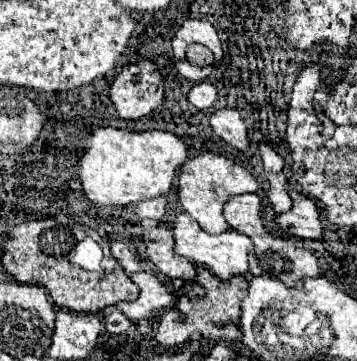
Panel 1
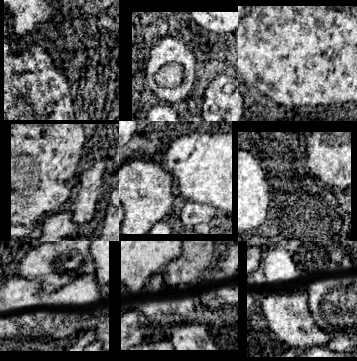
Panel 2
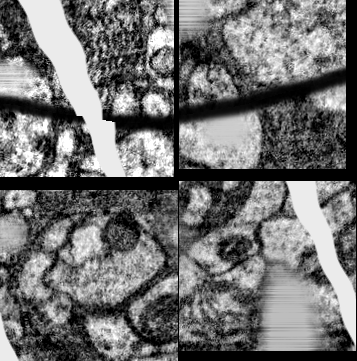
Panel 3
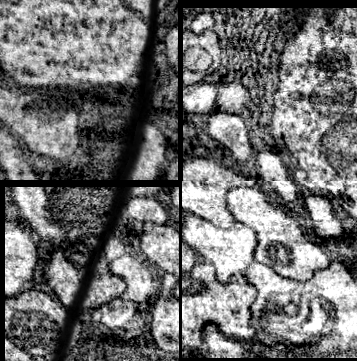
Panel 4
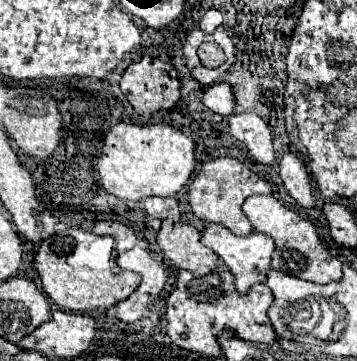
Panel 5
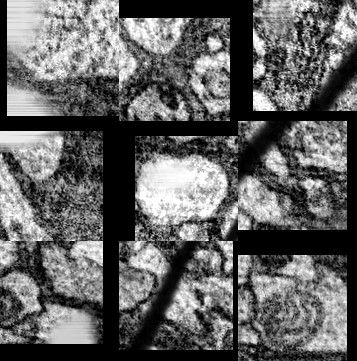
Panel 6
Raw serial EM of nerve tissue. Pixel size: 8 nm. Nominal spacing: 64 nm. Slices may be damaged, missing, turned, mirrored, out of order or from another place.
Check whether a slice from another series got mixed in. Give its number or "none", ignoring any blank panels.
none

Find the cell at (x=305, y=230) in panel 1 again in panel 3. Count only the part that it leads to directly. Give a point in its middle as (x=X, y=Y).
(x=198, y=200)

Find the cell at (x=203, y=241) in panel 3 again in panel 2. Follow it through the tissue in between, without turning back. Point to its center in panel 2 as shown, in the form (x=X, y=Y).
(x=55, y=262)

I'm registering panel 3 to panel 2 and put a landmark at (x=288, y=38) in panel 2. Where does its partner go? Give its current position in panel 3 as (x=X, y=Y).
(x=294, y=26)

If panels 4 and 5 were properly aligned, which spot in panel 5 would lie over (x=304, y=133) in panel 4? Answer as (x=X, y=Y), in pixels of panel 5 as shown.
(x=317, y=130)

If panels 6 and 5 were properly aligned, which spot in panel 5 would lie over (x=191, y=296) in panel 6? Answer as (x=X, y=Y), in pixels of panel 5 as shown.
(x=211, y=319)

